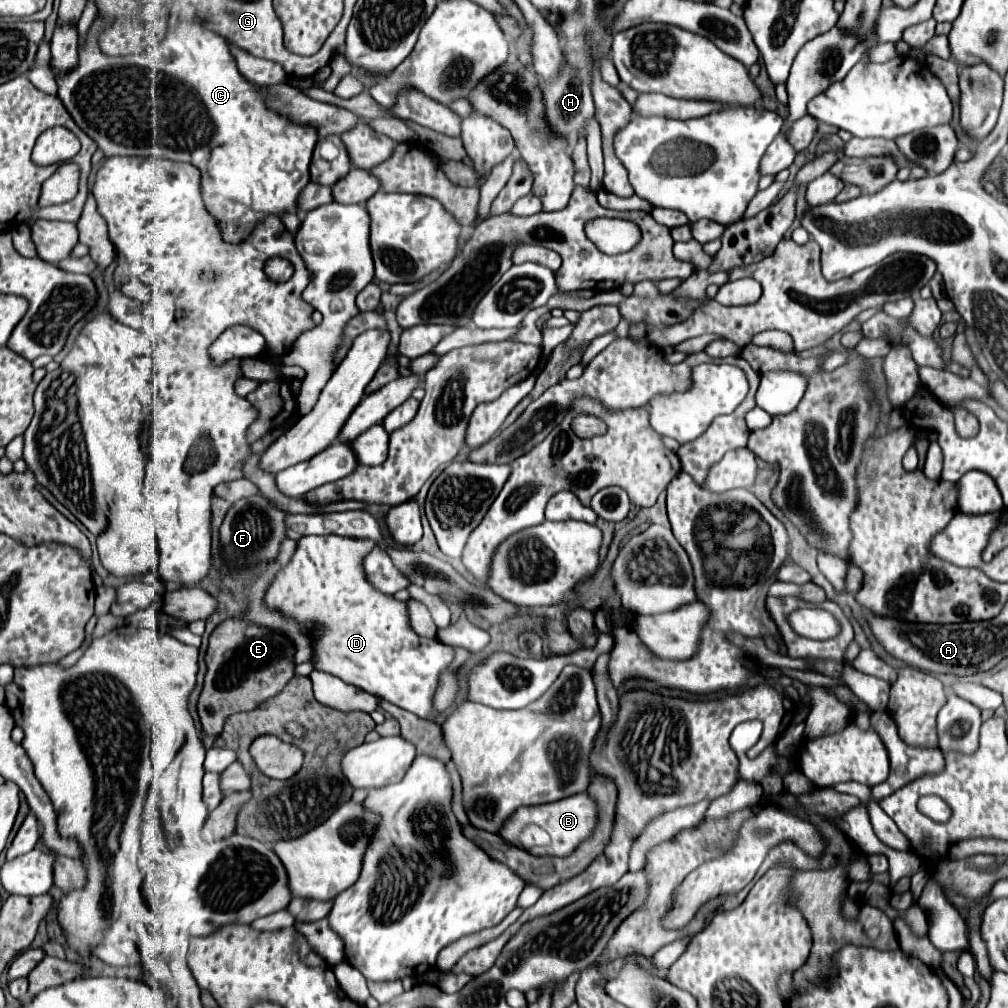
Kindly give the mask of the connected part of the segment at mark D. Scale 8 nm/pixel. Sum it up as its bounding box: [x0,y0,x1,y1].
[265,537,455,721]

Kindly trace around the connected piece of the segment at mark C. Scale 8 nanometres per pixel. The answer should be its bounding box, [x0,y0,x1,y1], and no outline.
[51,15,317,245]

